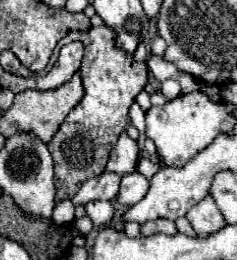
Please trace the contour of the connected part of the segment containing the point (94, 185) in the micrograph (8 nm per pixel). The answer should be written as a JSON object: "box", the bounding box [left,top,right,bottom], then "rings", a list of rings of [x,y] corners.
{"box":[72,173,122,205],"rings":[[[102,173],[98,177],[92,177],[88,179],[80,191],[72,197],[72,203],[74,205],[86,205],[88,201],[94,201],[94,199],[116,199],[118,195],[118,189],[120,189],[120,179],[122,175],[116,175],[116,173]]]}

